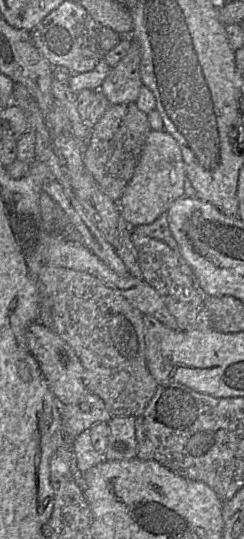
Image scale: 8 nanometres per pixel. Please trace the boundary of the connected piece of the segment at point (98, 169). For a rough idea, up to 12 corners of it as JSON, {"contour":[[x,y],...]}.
{"contour":[[135,103],[92,128],[86,170],[118,203],[152,129]]}

